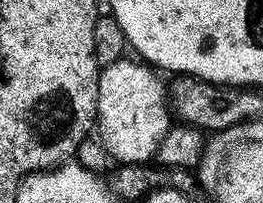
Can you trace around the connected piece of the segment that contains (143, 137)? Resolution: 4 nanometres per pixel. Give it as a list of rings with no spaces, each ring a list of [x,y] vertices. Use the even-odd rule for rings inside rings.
[[[120,58],[101,70],[95,123],[95,134],[110,159],[126,166],[152,163],[171,125],[169,95],[166,83],[161,83],[162,75],[152,65],[141,60],[132,62],[131,58]]]

